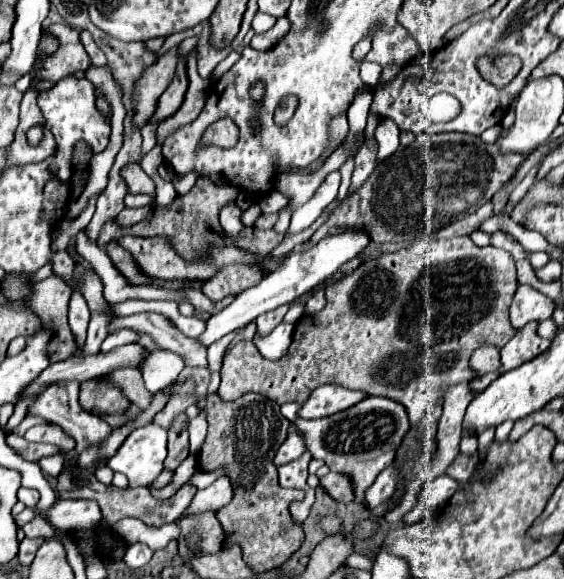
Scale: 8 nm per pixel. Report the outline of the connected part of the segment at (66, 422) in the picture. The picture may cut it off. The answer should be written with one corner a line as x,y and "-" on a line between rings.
61,380
57,384
51,384
39,396
39,400
31,406
31,414
39,414
47,422
61,426
75,440
75,450
77,452
81,452
81,448
89,448
89,444
97,444
97,440
103,440
111,432
111,428
109,428
109,424
105,424
105,420
101,420
101,418
85,412
79,406
79,402
77,402
77,398
79,398
79,386
81,386
81,382
77,382
77,380

